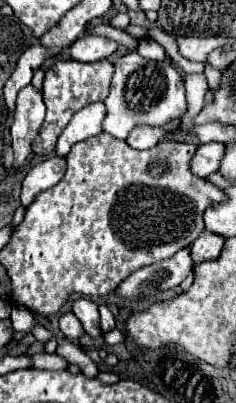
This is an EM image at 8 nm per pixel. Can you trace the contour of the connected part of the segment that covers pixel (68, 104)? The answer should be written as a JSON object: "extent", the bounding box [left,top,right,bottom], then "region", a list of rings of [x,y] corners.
{"extent":[32,59,114,157],"region":[[[58,59],[46,71],[44,85],[42,85],[42,95],[44,95],[44,103],[46,103],[46,119],[44,119],[40,131],[38,131],[38,137],[32,141],[32,151],[36,155],[50,157],[54,153],[56,137],[62,133],[64,125],[68,125],[72,115],[76,111],[80,111],[82,107],[96,103],[96,101],[104,101],[108,97],[112,69],[114,69],[114,65],[108,59],[102,59],[102,61],[96,61],[96,63],[80,63],[80,61],[74,61],[74,59]]]}

